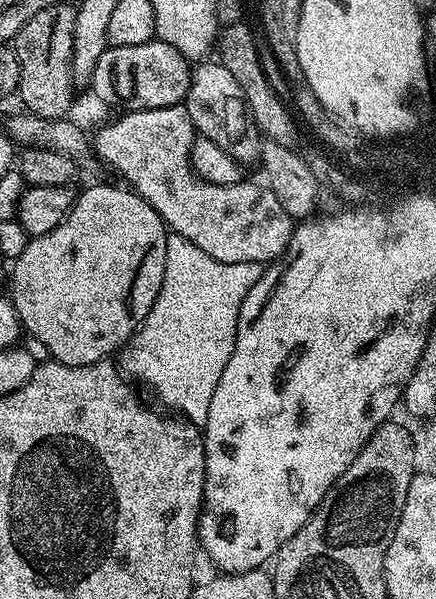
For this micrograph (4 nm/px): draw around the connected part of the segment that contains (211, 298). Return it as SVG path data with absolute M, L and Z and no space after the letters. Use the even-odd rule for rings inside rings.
M169 234L162 289L158 289L158 297L150 313L146 313L146 317L140 322L140 328L132 334L132 338L124 344L118 355L118 363L125 376L131 377L137 384L148 383L149 389L172 410L169 412L187 419L189 423L204 424L210 413L210 397L214 397L218 377L222 377L222 369L226 369L230 353L234 353L242 301L246 301L246 293L250 293L250 289L263 277L264 272L265 268L259 263L214 261L210 253L202 253L202 249L198 249L198 245L190 245L186 237Z

